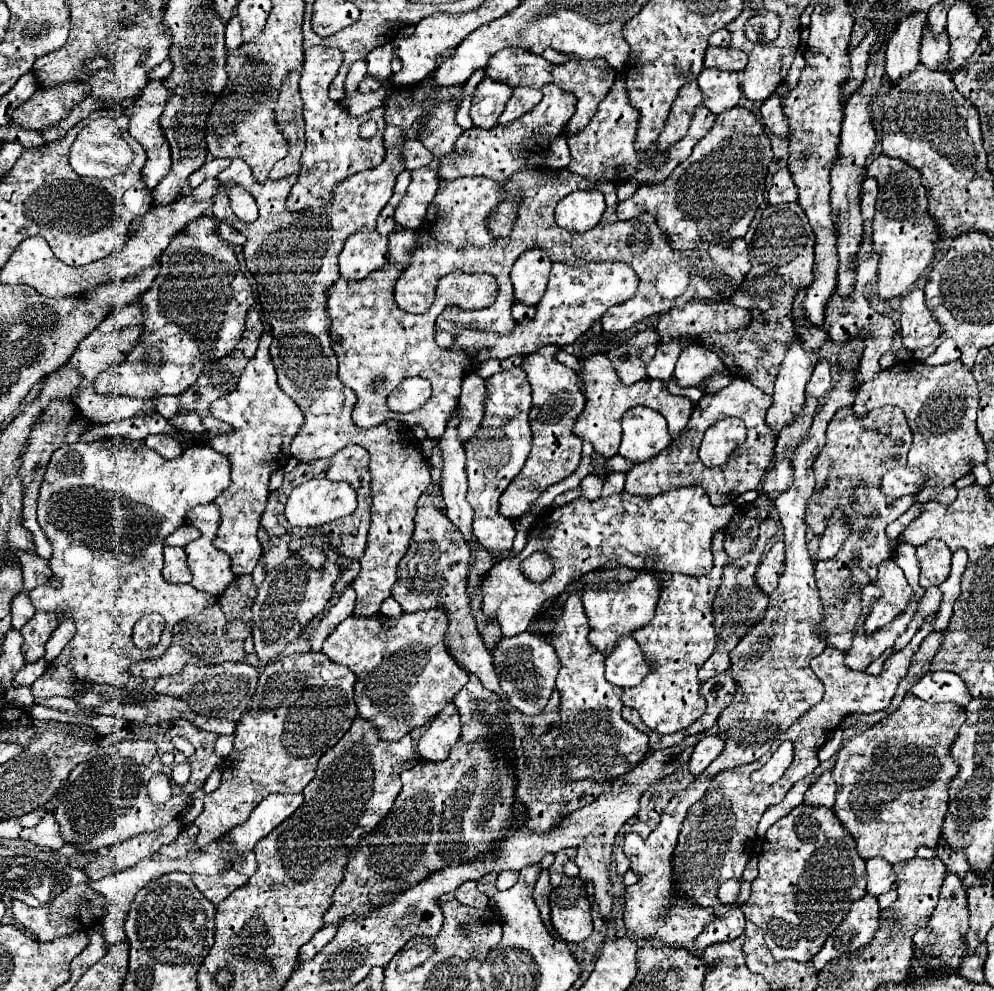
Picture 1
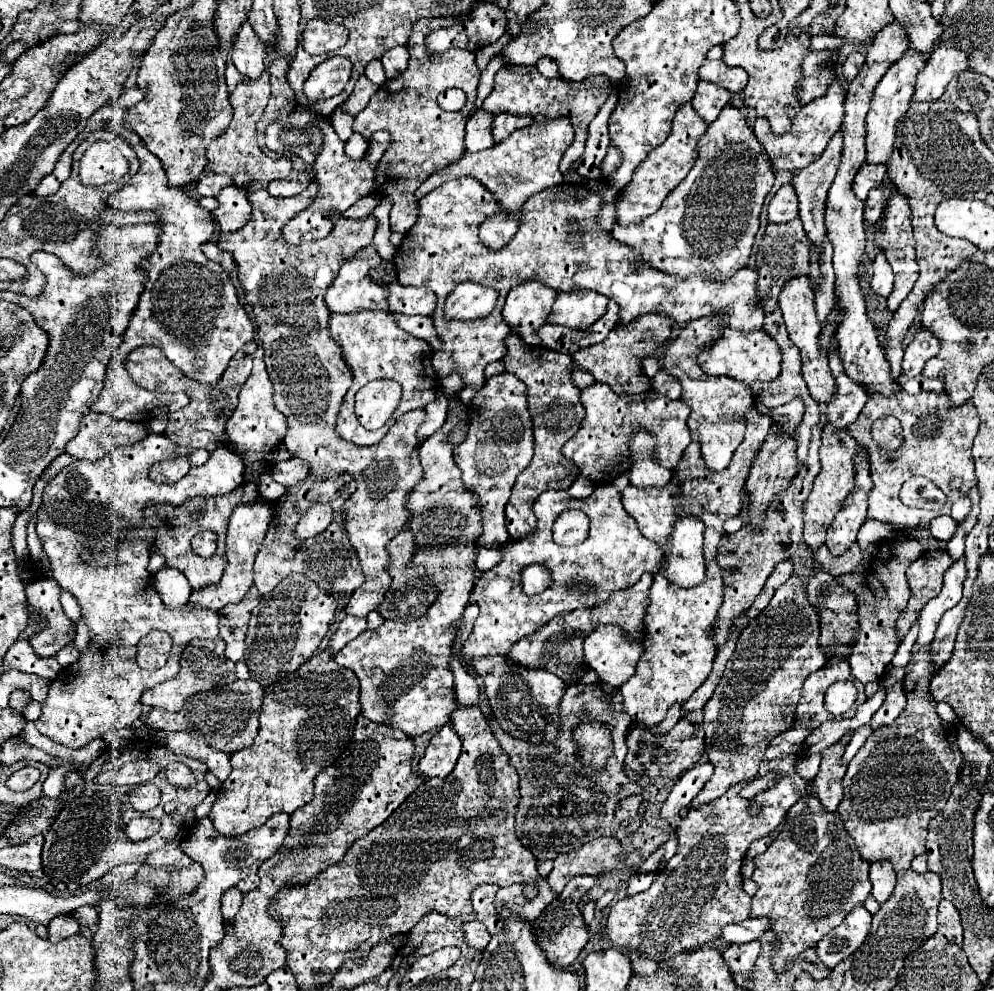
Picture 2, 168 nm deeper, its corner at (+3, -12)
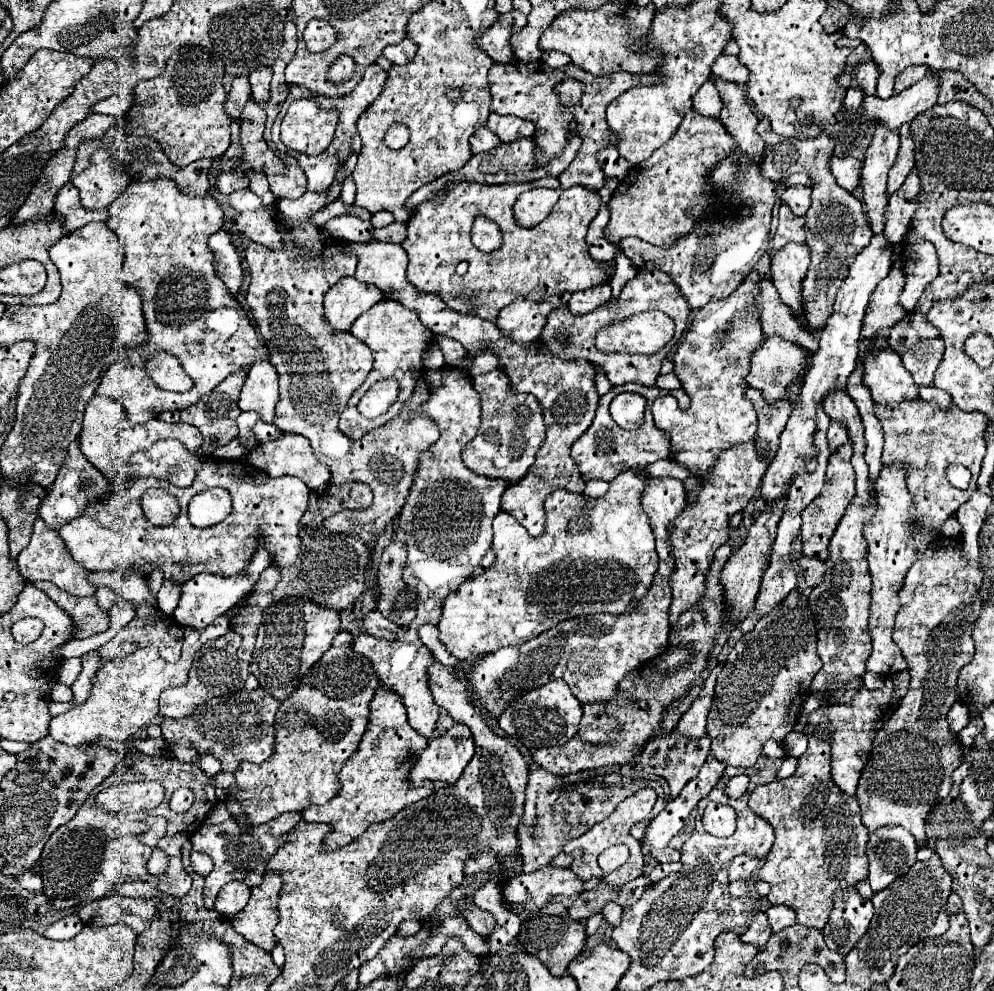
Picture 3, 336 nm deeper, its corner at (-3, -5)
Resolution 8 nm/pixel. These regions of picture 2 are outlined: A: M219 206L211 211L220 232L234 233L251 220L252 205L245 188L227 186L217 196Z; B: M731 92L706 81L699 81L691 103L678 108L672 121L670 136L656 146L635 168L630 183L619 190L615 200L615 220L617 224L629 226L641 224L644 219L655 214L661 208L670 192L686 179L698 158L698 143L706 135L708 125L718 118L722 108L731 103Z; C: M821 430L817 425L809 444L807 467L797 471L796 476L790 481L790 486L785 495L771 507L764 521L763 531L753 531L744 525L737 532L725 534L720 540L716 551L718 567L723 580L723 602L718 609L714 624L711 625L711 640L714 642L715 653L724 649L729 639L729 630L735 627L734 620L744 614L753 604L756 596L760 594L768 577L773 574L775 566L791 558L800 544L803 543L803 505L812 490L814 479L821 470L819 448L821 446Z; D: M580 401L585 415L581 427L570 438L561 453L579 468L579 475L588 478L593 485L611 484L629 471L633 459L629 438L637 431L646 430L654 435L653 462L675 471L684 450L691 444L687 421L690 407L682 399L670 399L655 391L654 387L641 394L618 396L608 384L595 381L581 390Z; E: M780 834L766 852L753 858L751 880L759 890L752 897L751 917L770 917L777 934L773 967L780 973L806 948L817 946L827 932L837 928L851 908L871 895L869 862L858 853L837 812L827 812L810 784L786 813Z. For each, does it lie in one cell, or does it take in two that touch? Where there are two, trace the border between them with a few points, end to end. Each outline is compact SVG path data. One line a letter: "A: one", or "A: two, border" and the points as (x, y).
A: one
B: two, border (691, 103), (693, 109), (708, 124)
C: one
D: one
E: one

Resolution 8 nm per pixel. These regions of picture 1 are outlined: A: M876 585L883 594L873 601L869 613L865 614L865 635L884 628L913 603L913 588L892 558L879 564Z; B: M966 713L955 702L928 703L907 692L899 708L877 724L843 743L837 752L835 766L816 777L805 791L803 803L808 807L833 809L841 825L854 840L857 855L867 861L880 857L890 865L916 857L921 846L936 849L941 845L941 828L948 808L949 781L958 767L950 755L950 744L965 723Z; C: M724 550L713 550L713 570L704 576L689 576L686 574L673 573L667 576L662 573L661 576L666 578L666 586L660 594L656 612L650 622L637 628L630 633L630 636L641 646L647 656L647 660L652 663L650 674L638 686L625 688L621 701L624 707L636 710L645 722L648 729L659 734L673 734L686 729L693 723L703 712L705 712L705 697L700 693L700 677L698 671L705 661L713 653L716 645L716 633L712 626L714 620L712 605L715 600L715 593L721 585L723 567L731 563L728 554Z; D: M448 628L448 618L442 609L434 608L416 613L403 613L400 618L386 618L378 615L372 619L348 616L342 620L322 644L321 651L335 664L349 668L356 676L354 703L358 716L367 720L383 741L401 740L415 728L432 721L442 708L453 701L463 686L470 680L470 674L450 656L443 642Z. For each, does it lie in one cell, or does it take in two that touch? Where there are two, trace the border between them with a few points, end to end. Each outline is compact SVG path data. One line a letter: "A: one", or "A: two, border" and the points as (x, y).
A: one
B: two, border (831, 770), (836, 788), (835, 801), (832, 808)
C: one
D: one

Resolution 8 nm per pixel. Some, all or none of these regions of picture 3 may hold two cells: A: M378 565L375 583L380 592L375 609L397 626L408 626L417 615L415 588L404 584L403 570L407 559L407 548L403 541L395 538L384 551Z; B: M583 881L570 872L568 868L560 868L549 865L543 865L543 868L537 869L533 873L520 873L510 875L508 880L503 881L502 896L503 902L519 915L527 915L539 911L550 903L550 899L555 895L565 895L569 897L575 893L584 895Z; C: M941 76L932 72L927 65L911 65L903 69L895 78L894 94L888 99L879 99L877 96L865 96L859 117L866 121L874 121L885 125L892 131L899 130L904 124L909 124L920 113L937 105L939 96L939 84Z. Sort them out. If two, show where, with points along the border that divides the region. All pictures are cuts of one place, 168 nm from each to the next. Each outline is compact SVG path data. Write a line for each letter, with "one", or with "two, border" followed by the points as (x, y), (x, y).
A: one
B: one
C: two, border (928, 69), (914, 83), (895, 94)

